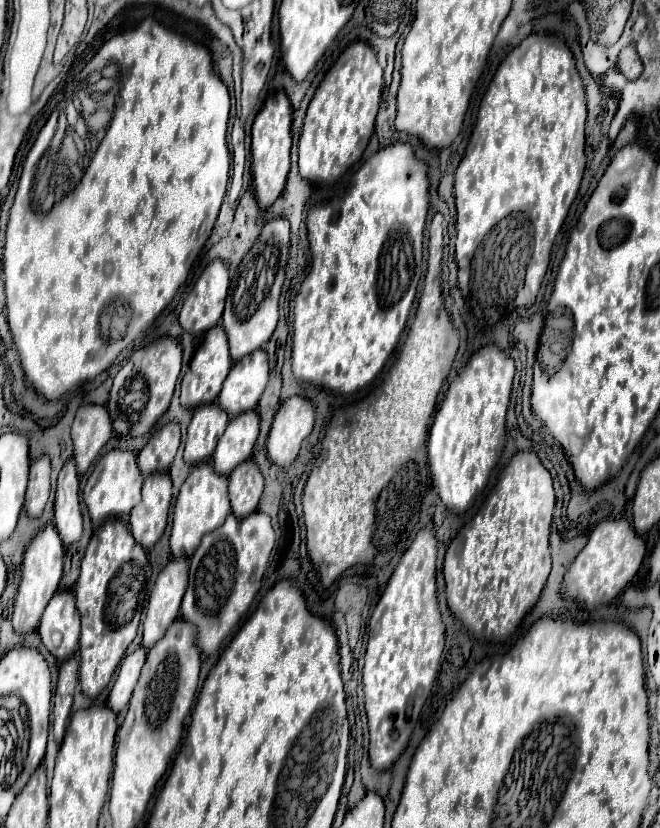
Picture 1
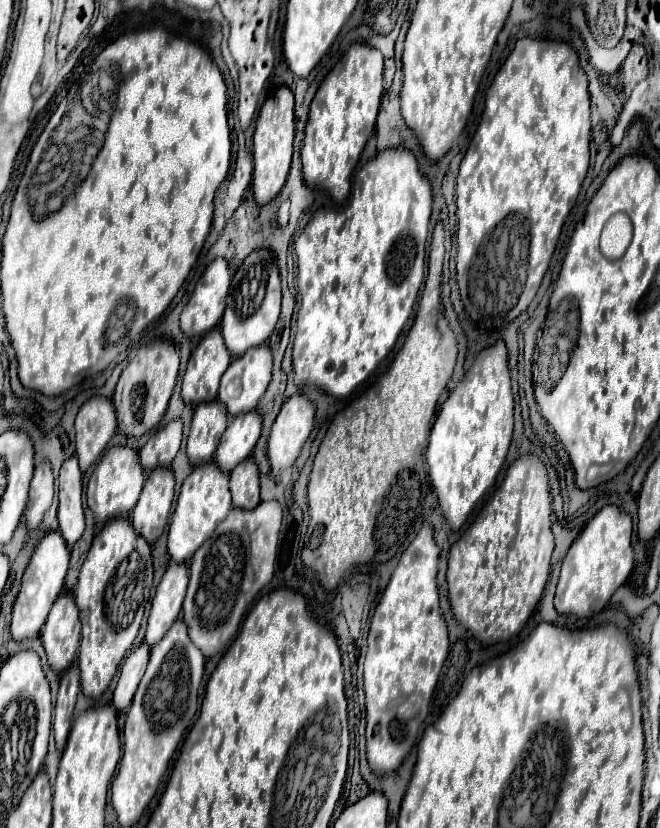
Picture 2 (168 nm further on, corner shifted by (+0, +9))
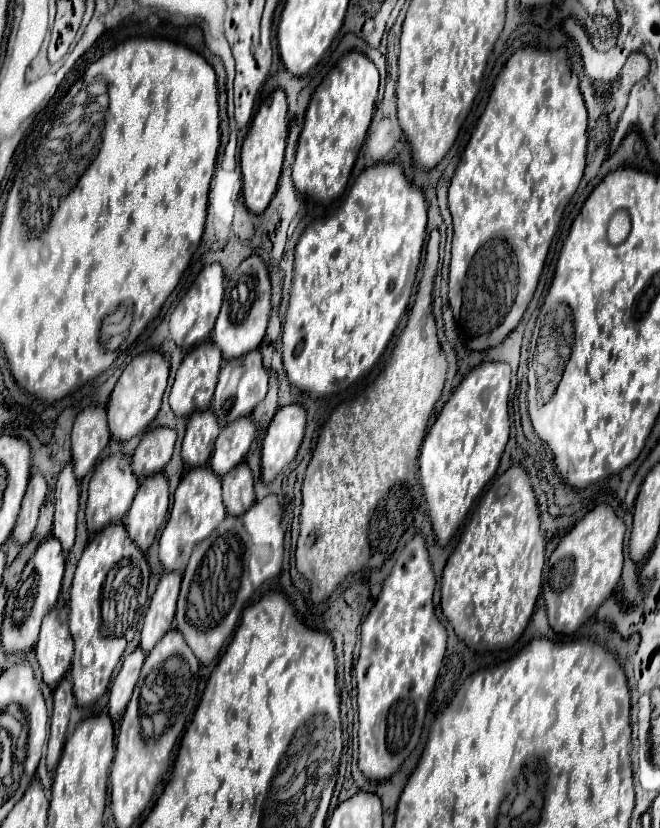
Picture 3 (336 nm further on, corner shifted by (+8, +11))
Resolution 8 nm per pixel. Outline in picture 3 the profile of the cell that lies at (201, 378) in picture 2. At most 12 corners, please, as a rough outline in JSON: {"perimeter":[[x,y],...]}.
{"perimeter":[[200,343],[176,373],[170,407],[190,417],[210,405],[222,353]]}

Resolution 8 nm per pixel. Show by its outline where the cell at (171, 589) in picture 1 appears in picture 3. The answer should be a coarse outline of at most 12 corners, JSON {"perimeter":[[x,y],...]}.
{"perimeter":[[178,571],[160,577],[142,625],[148,653],[172,627]]}

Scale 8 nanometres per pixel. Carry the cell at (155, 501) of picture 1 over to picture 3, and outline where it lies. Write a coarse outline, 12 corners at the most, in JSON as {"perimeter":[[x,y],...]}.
{"perimeter":[[162,473],[140,483],[128,535],[142,551],[166,519],[168,479]]}

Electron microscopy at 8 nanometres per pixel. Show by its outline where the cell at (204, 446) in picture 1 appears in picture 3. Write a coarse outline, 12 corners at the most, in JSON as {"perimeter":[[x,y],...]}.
{"perimeter":[[212,409],[194,411],[182,441],[188,467],[206,465],[220,433]]}

